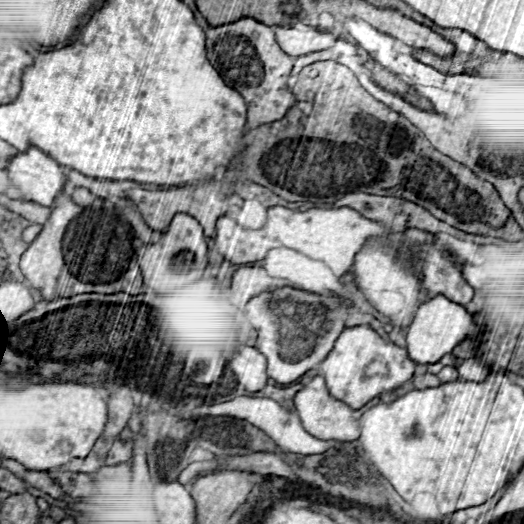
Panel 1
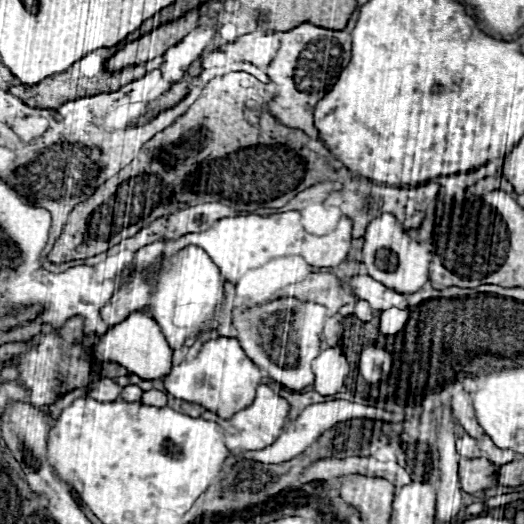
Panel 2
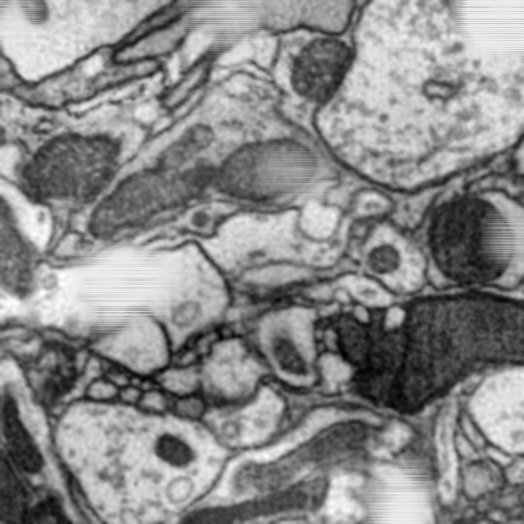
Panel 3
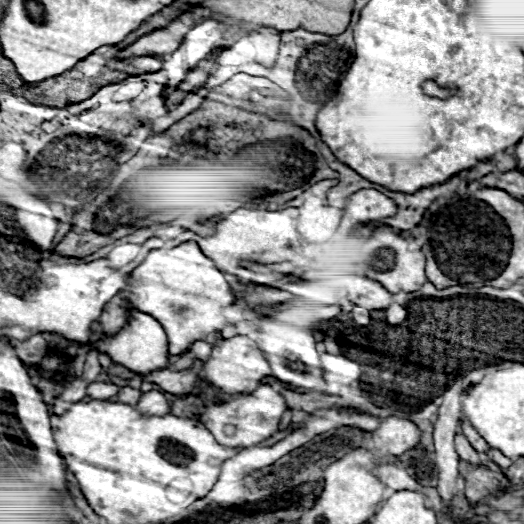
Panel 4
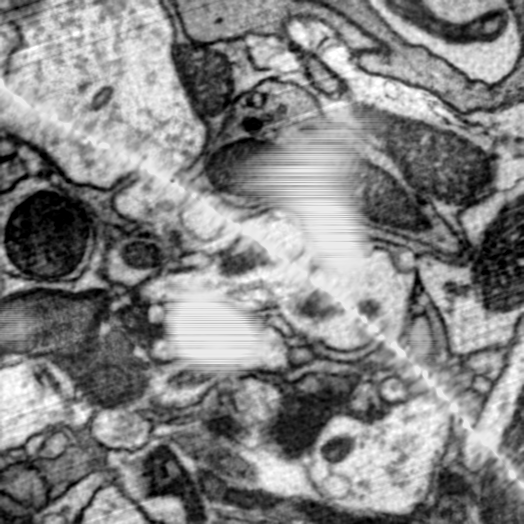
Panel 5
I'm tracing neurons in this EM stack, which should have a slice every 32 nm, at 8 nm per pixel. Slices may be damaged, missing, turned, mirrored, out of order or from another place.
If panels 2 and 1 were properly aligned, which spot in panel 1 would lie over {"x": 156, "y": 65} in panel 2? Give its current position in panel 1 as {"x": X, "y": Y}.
{"x": 400, "y": 49}

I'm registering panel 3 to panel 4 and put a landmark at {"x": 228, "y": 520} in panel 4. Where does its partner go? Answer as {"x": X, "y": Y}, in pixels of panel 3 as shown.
{"x": 228, "y": 520}

